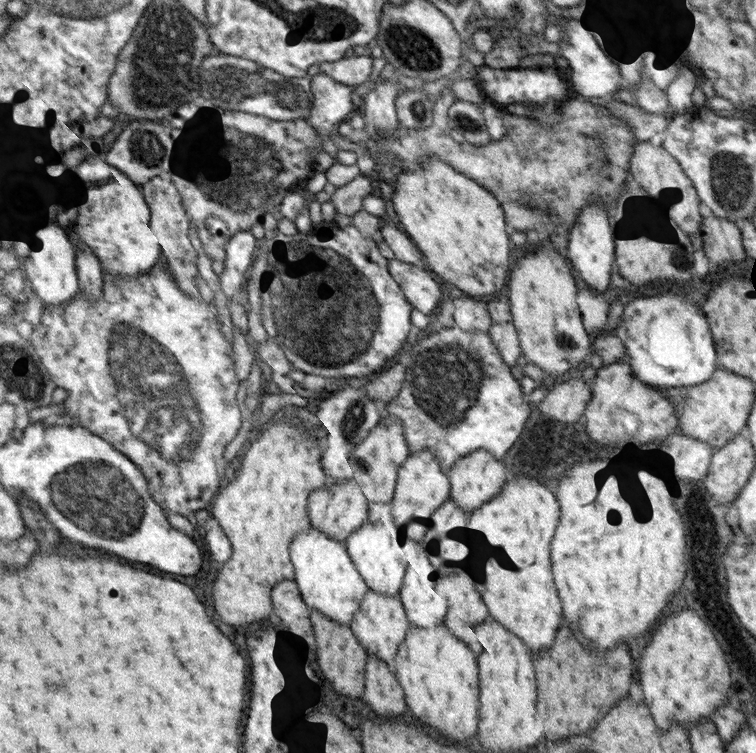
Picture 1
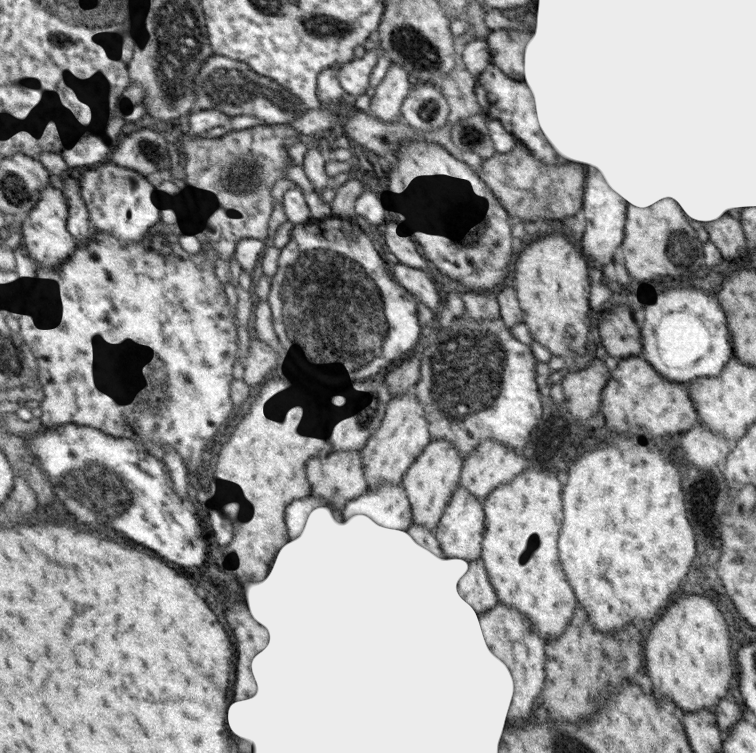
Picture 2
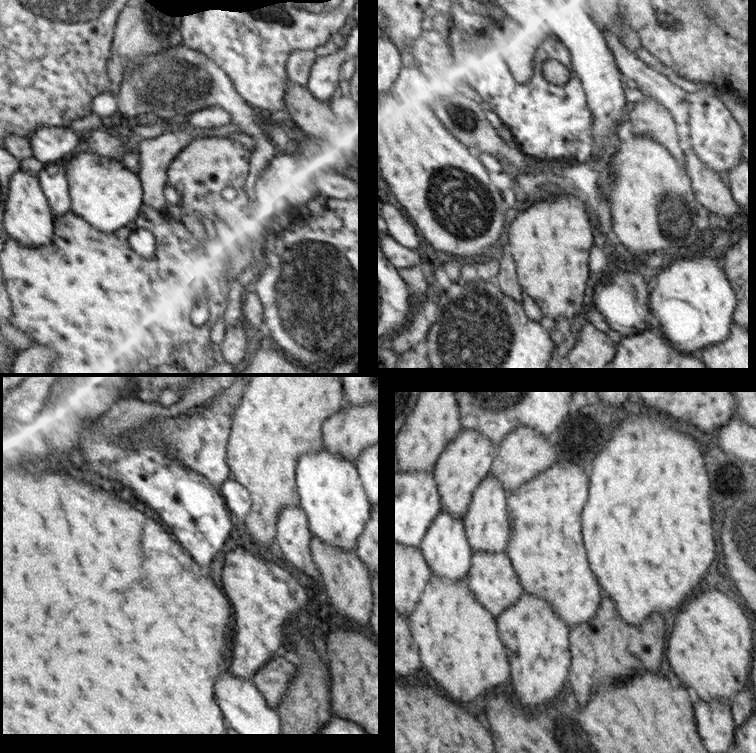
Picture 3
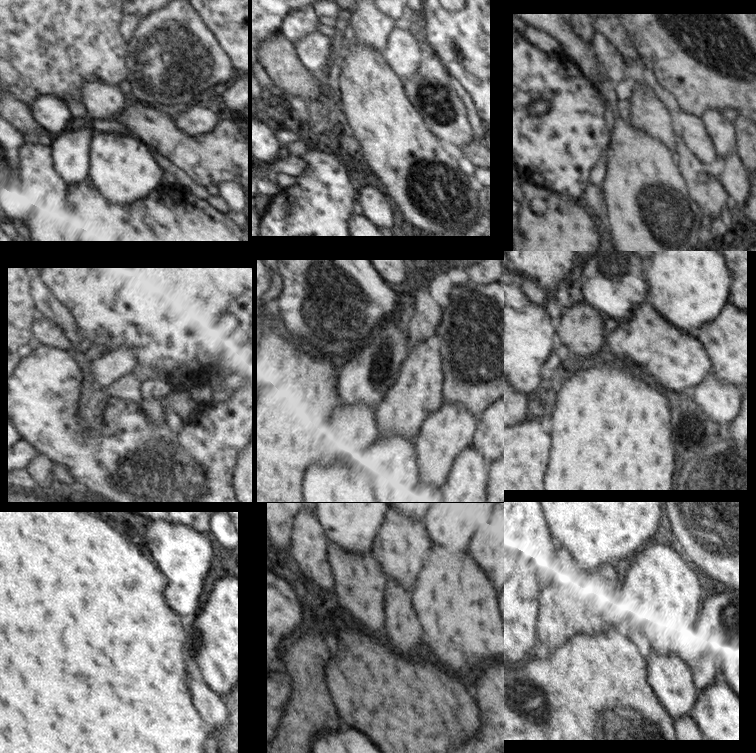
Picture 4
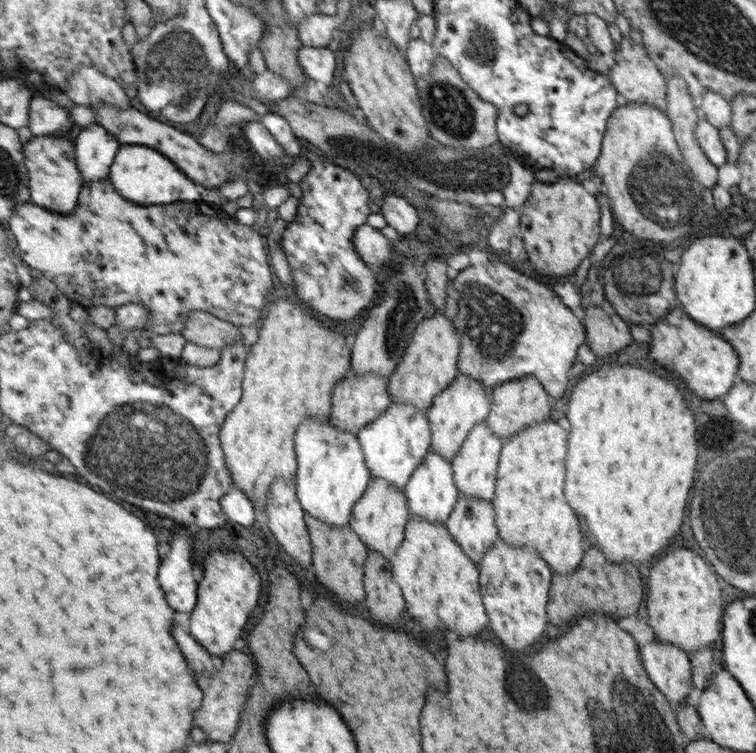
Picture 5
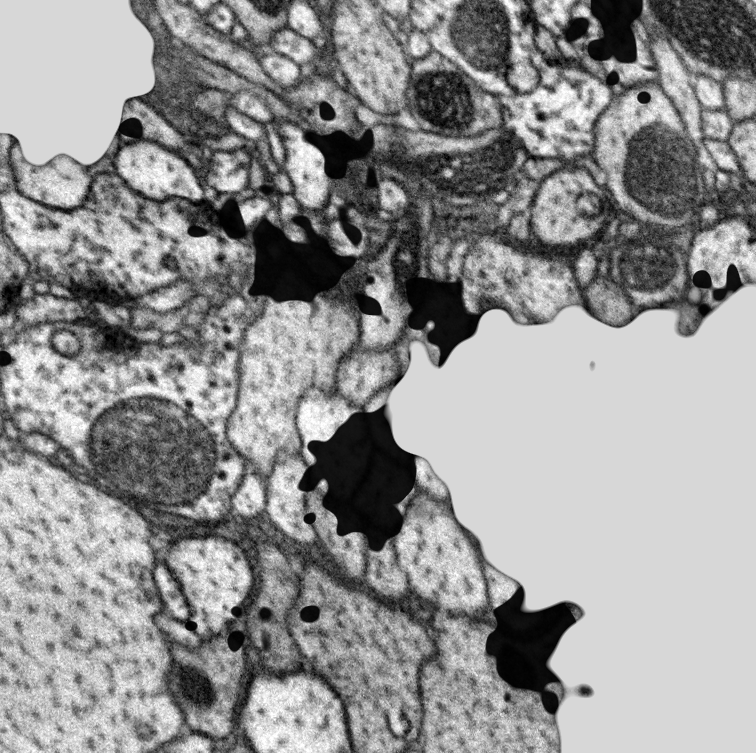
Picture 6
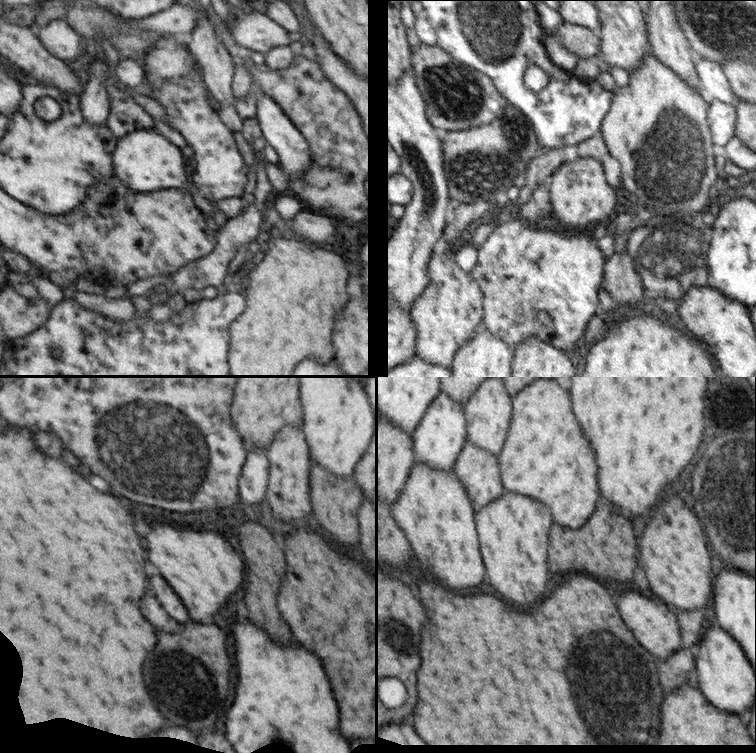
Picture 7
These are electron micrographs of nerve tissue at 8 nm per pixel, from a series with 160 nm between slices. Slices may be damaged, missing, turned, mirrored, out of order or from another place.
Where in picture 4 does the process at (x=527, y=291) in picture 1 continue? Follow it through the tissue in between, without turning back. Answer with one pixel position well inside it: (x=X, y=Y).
(x=555, y=244)

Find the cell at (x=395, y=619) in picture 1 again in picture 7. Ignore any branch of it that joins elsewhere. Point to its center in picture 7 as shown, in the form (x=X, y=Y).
(x=389, y=454)

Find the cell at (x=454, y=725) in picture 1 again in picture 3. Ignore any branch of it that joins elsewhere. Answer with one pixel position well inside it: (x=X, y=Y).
(x=455, y=636)

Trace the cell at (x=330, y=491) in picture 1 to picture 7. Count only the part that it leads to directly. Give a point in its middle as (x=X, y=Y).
(x=363, y=334)

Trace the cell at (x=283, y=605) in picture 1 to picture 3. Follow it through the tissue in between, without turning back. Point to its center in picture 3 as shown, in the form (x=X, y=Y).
(x=292, y=526)

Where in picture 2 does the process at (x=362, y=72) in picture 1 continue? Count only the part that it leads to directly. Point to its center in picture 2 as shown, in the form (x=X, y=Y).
(x=353, y=76)

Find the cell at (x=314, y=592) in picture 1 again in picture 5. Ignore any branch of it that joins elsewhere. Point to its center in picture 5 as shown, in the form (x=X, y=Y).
(x=331, y=470)

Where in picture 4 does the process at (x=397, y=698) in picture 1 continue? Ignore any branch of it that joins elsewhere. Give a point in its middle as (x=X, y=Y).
(x=403, y=630)

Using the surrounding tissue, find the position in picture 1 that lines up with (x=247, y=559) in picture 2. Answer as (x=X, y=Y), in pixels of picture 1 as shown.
(x=254, y=568)

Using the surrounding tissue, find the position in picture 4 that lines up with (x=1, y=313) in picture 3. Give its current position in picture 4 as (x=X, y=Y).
(x=43, y=335)

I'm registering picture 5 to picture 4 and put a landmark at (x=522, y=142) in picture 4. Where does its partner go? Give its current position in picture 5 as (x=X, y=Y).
(x=522, y=134)

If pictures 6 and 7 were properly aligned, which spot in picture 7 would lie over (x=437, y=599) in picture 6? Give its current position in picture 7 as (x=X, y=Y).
(x=435, y=591)

